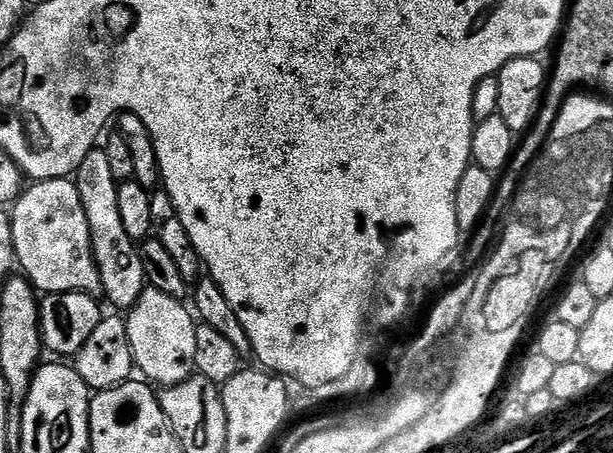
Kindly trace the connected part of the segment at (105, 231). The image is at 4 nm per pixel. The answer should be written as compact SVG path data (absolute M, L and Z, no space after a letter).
M94 146L87 158L83 158L75 173L75 183L83 202L83 210L87 214L93 257L101 279L101 292L115 307L131 309L135 302L139 302L147 283L138 245L127 234L123 227L123 218L119 215L119 182L115 174L111 174L111 165L104 147Z

